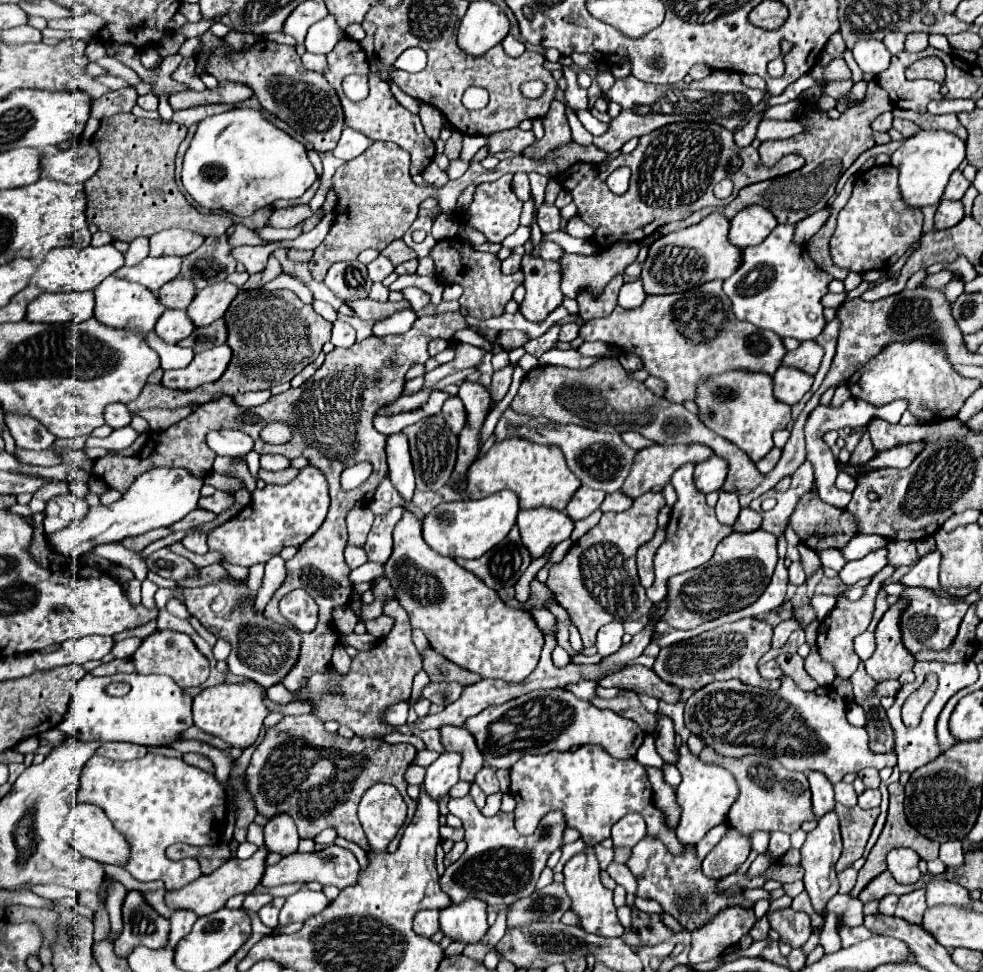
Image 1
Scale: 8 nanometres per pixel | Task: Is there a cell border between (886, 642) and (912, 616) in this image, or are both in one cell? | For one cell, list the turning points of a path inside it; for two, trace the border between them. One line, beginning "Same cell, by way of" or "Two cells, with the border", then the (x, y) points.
Two cells, with the border (899, 600), (904, 601), (905, 605), (905, 609), (900, 617), (902, 643), (913, 655)

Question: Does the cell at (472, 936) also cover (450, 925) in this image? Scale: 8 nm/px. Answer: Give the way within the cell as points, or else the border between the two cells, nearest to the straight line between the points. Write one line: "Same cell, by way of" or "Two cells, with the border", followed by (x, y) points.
Same cell, by way of (461, 929)

